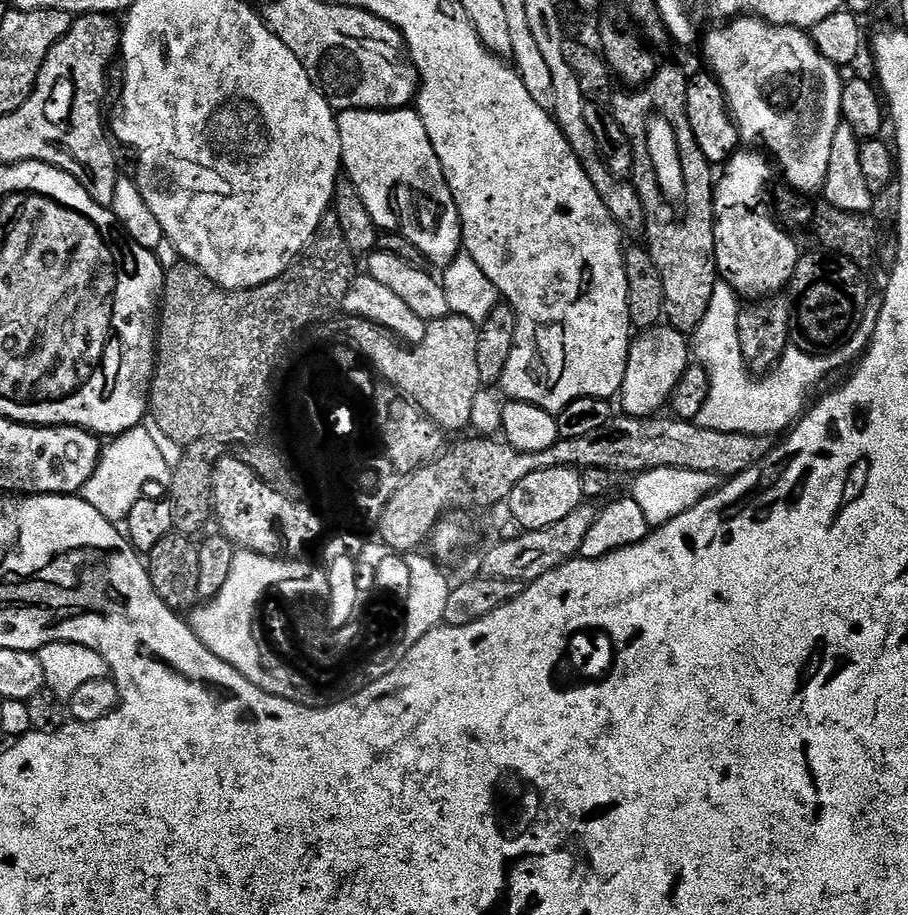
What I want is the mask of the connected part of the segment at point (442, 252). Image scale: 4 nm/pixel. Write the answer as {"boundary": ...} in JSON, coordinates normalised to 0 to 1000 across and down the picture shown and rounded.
{"boundary":[[[453,117],[434,118],[431,120],[411,120],[407,118],[380,118],[371,126],[370,137],[377,155],[377,184],[382,196],[390,199],[394,212],[399,212],[399,221],[403,221],[403,230],[407,230],[407,238],[412,238],[415,250],[427,254],[442,254],[469,283],[476,289],[492,291],[498,283],[509,274],[509,259],[507,256],[507,235],[504,225],[500,221],[500,212],[491,199],[491,190],[487,186],[487,177],[482,177],[482,168],[478,168],[478,160],[474,155],[474,146],[469,146],[469,138],[465,133],[463,123]]]}

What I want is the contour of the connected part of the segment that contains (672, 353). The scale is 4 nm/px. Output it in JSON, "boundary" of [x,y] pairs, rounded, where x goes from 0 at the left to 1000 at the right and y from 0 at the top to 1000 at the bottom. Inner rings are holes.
{"boundary":[[[721,356],[708,360],[697,370],[692,384],[692,399],[689,400],[689,413],[685,417],[681,430],[681,442],[685,445],[686,454],[689,455],[720,455],[728,449],[727,445],[735,443],[742,431],[742,422],[751,413],[751,409],[760,397],[760,372],[754,364],[748,363],[739,356]]]}

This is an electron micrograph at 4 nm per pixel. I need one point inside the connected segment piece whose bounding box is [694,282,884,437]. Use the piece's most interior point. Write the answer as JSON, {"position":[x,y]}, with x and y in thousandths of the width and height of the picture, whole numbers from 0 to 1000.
{"position":[814,438]}

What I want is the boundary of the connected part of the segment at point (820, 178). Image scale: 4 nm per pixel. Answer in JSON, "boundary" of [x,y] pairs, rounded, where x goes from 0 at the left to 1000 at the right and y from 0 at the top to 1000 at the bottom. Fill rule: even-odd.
{"boundary":[[[820,15],[814,20],[807,21],[798,31],[789,31],[775,44],[775,66],[785,83],[792,87],[797,106],[802,109],[803,119],[808,123],[808,130],[815,141],[815,148],[820,154],[834,153],[837,158],[844,163],[845,169],[851,176],[857,177],[857,184],[863,187],[862,200],[867,204],[882,212],[899,212],[904,209],[910,199],[910,190],[914,186],[914,160],[919,155],[919,146],[923,144],[923,138],[927,133],[925,121],[927,120],[927,98],[930,97],[930,87],[927,86],[926,75],[921,73],[909,63],[899,52],[899,48],[893,38],[884,31],[874,31],[866,26],[847,26],[845,22],[837,21],[836,17]]]}

